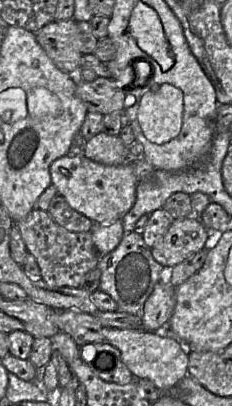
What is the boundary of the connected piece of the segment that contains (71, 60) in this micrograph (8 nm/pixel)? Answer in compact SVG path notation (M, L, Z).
M53 20L35 33L37 42L57 68L70 74L78 73L82 53L79 50L77 22Z

